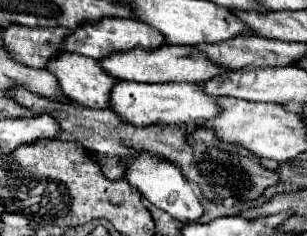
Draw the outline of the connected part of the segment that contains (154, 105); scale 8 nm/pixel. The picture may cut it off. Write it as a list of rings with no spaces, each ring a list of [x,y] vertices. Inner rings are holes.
[[[117,79],[111,93],[109,93],[109,107],[123,119],[125,123],[131,123],[133,127],[149,127],[155,123],[179,123],[191,127],[197,121],[211,119],[219,113],[219,107],[215,105],[215,99],[205,95],[201,87],[195,83],[135,83],[135,81],[123,81]]]

